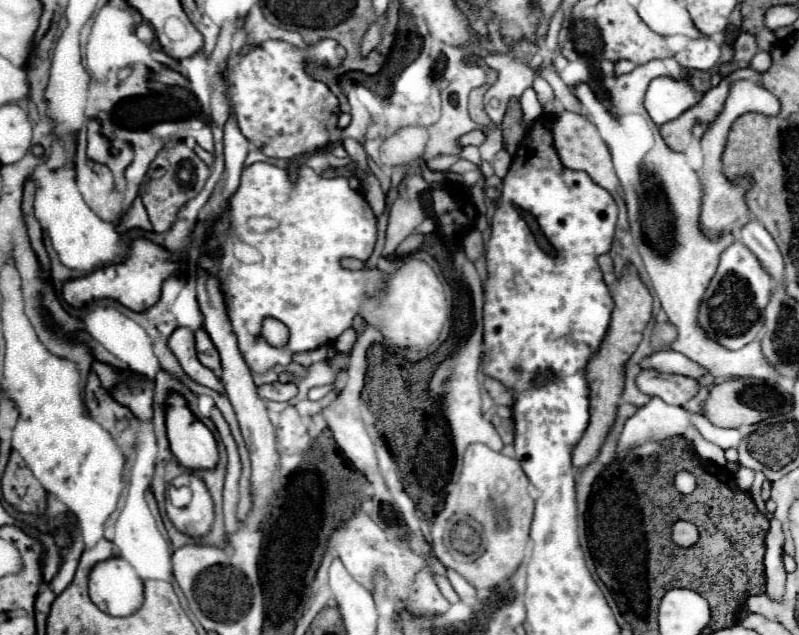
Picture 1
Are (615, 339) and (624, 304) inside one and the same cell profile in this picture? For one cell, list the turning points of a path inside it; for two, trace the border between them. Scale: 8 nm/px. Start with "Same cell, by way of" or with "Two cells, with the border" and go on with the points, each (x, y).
Same cell, by way of (623, 322)

